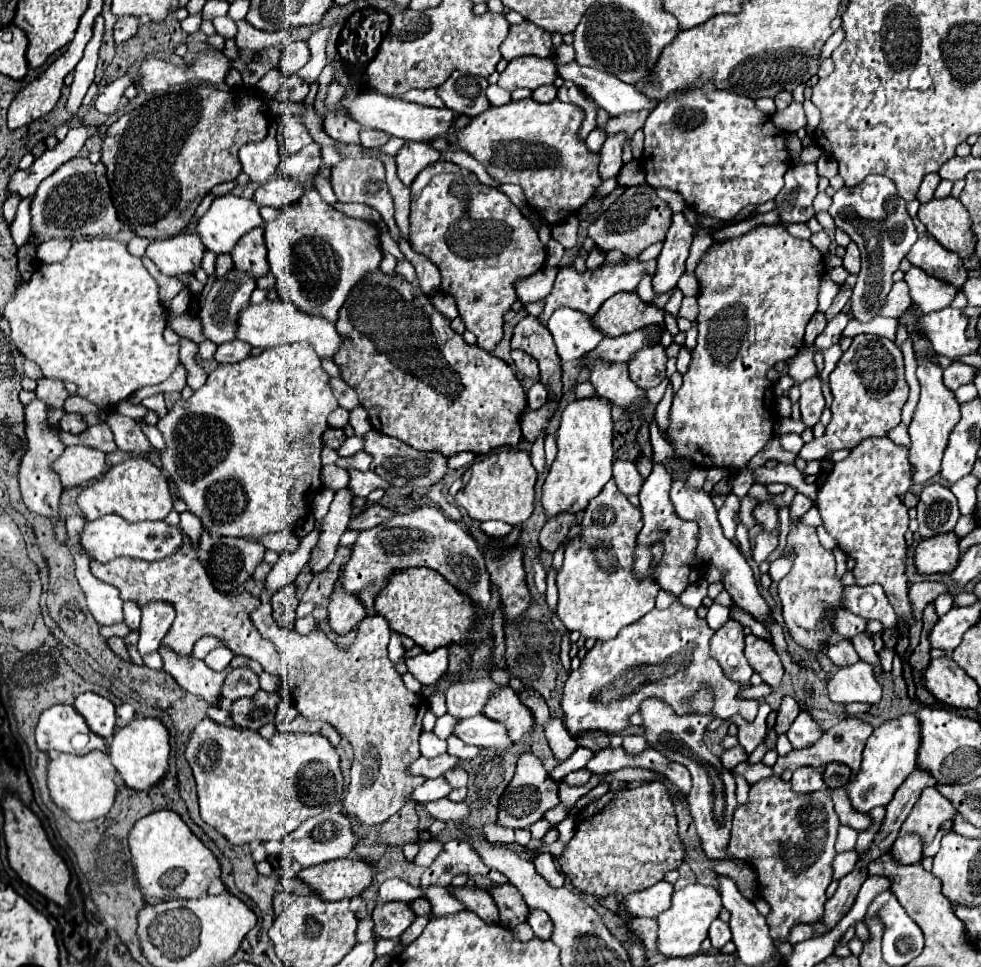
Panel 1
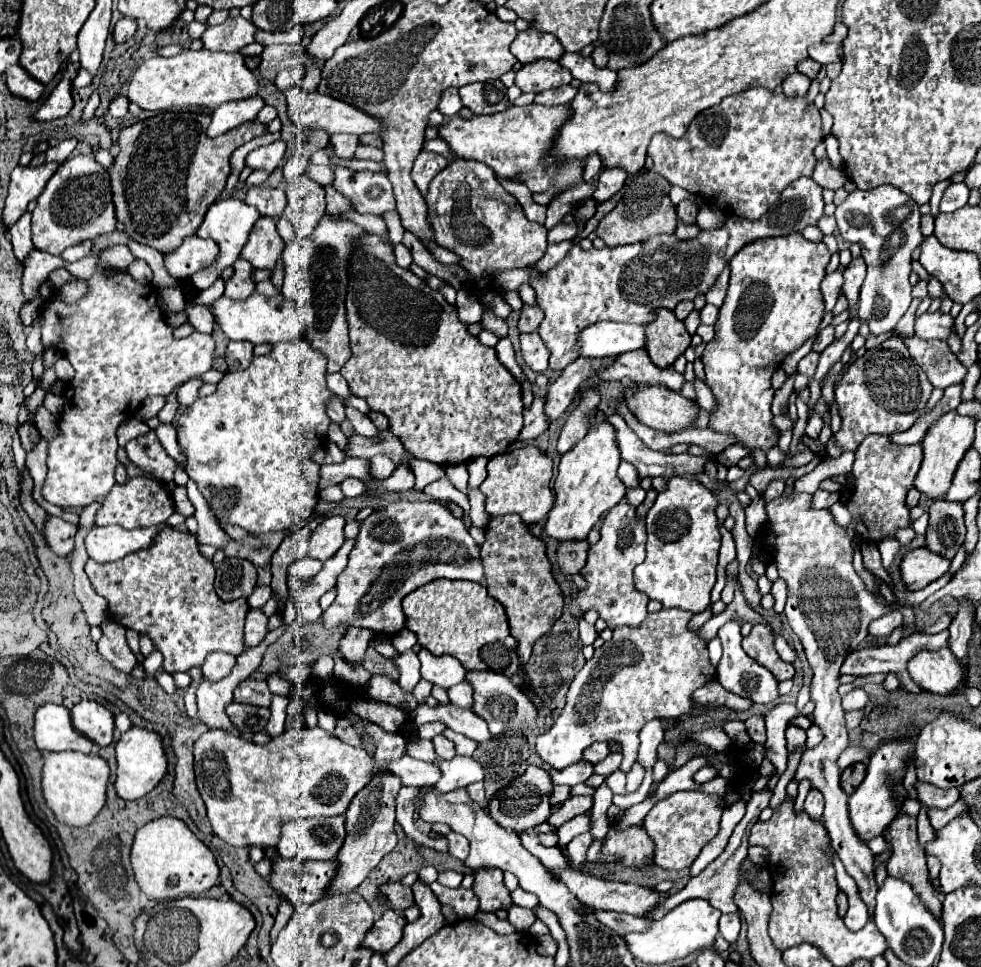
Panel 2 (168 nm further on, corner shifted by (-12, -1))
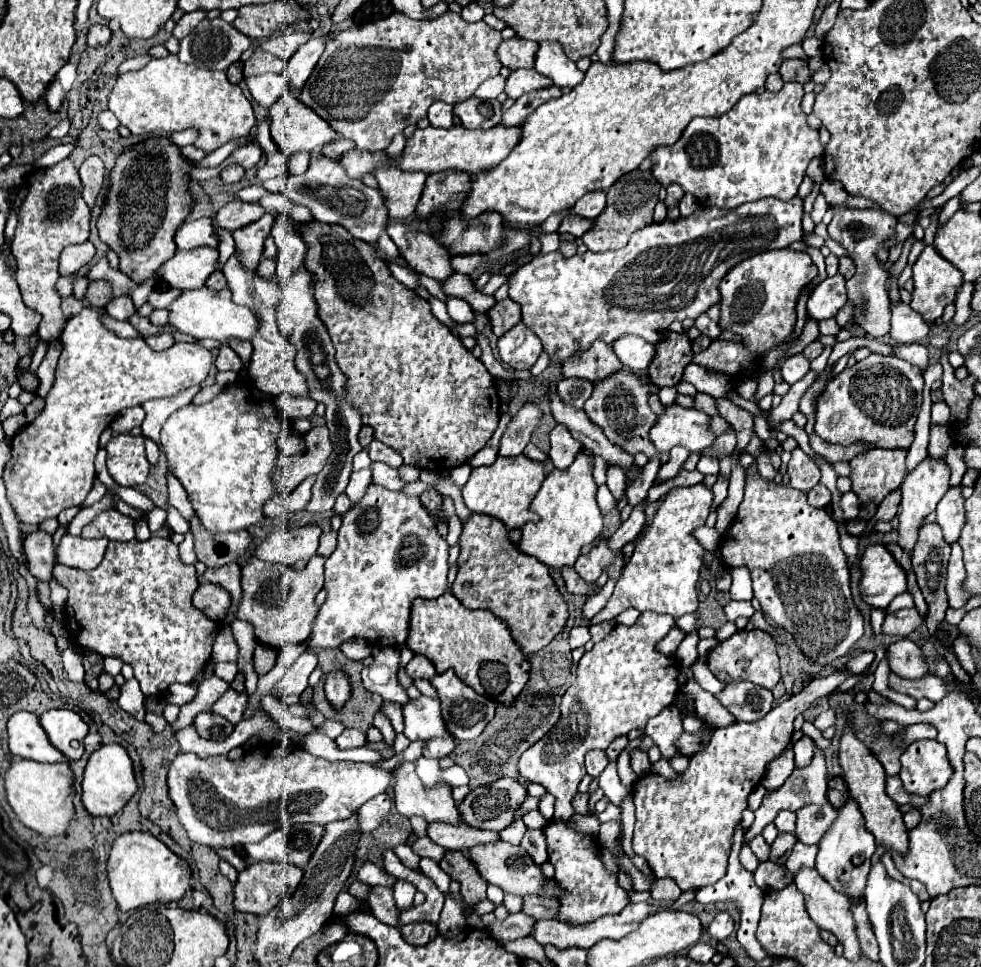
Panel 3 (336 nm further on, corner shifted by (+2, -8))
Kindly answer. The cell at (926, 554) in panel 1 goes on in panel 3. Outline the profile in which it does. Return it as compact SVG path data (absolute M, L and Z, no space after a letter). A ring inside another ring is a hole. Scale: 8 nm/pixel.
M868 544L864 548L862 558L860 558L860 570L862 570L860 594L862 594L862 600L872 608L882 608L884 610L892 602L892 598L906 592L906 574L898 566L894 556L882 544Z

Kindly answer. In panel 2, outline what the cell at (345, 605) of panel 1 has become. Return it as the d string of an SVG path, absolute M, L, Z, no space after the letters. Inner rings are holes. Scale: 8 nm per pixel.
M348 627L344 637L340 639L340 653L346 661L350 663L360 663L372 637L376 633L372 629L356 629L356 627Z

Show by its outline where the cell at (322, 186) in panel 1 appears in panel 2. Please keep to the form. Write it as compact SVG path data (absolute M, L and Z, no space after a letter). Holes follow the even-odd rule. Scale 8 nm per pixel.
M308 165L306 173L310 175L310 179L314 179L316 183L324 185L324 187L332 187L332 181L334 181L334 169L326 167L326 165Z

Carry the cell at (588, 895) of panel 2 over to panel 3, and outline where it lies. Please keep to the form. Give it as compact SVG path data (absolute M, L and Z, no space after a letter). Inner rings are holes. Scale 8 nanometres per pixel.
M502 840L490 842L490 844L476 844L468 848L468 858L474 862L474 866L478 868L478 872L488 884L500 886L504 892L512 892L516 896L540 894L540 896L550 896L550 898L558 892L558 884L554 880L546 880L540 872L540 866L534 864L530 854L516 844L508 844Z

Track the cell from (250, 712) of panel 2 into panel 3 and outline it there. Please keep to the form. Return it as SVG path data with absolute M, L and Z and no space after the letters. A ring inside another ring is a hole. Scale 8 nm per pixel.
M200 712L194 718L192 726L206 740L224 740L234 730L234 726L230 726L230 722L222 720L222 716L214 716L212 712Z

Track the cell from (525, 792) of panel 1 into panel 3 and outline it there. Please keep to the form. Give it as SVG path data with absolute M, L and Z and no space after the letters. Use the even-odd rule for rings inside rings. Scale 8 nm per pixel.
M498 778L492 784L472 790L458 804L458 812L462 822L472 828L500 832L516 820L514 812L526 796L526 788L518 780Z

